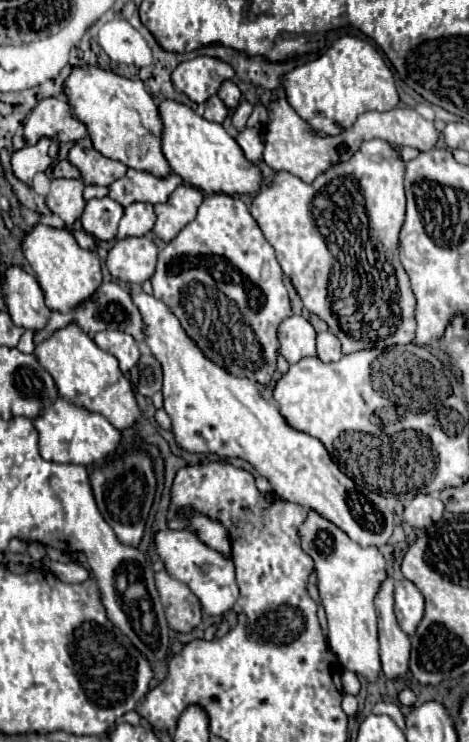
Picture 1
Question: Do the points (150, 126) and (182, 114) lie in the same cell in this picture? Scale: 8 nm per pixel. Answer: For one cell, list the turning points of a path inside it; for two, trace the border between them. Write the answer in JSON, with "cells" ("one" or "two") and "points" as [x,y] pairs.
{"cells":"two","points":[[157,101],[158,113],[162,120],[162,153],[168,160],[170,169],[173,172]]}

